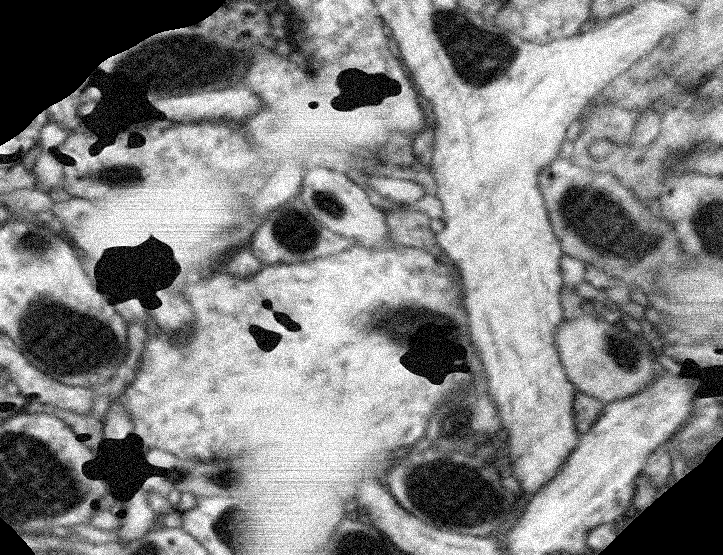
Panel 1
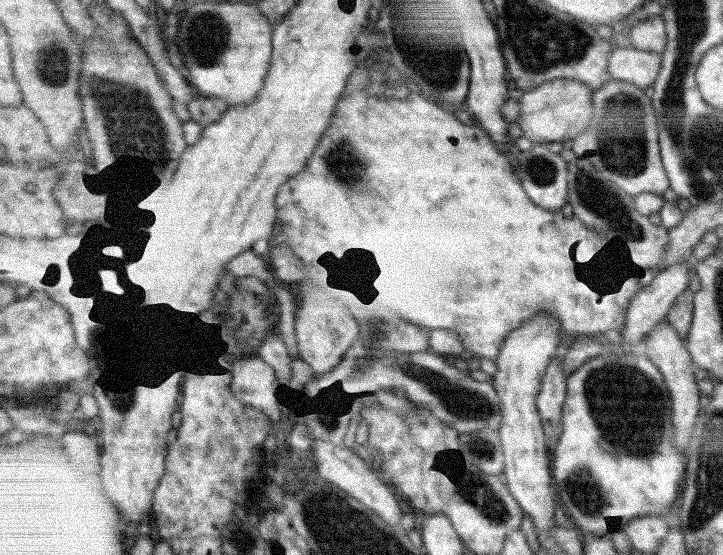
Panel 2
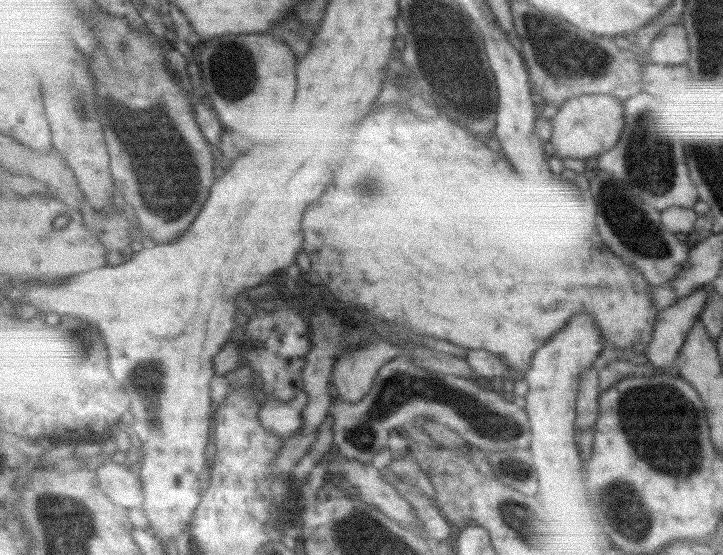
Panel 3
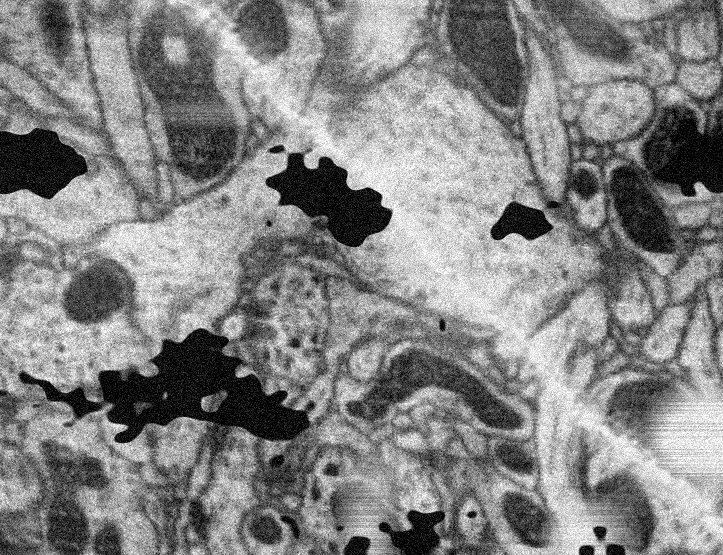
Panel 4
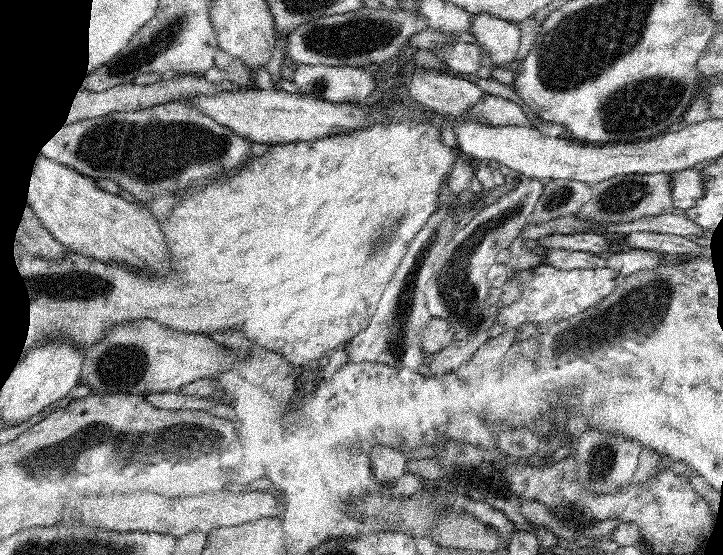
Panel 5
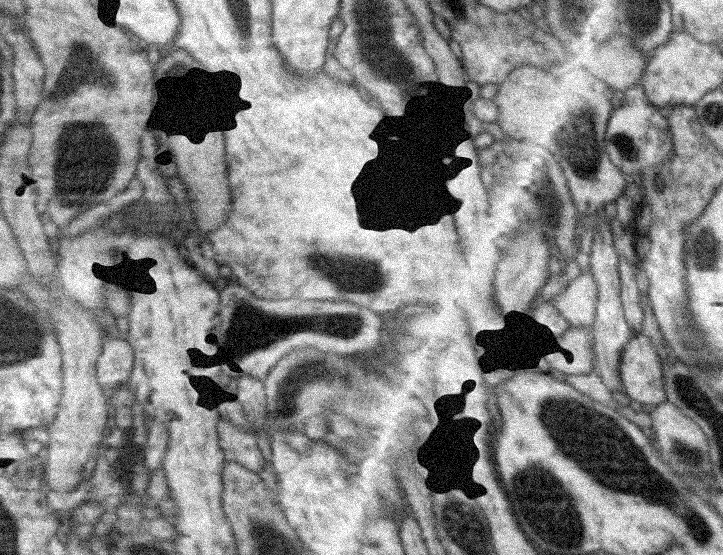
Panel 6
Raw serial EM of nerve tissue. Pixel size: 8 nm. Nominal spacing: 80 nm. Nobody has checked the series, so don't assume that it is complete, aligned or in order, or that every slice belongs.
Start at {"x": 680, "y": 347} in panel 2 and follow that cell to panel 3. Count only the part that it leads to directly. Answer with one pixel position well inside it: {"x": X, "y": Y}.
{"x": 699, "y": 364}

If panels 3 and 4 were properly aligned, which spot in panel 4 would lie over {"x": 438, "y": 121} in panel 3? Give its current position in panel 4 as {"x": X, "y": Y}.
{"x": 464, "y": 94}

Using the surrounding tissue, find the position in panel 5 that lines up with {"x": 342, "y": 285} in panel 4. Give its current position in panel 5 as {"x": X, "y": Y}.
{"x": 358, "y": 347}

